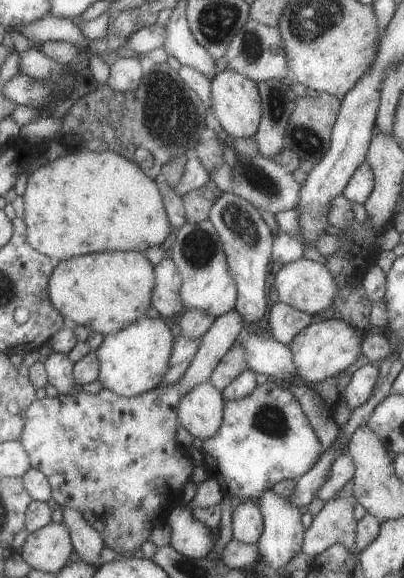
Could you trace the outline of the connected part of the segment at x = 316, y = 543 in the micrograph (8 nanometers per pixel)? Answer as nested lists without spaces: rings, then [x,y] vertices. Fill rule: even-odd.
[[[337,497],[329,500],[324,507],[313,516],[312,524],[304,530],[302,551],[318,556],[335,544],[343,544],[356,558],[355,549],[358,521],[354,516],[355,497]]]

